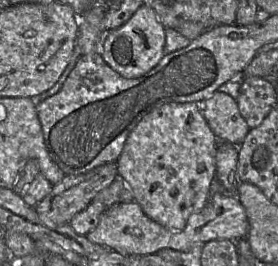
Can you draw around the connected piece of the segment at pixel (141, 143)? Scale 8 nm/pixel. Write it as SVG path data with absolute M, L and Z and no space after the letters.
M168 103L148 113L130 132L116 162L118 177L126 182L134 195L134 201L149 218L171 231L183 230L189 217L206 205L216 173L217 138L199 104L201 103Z

